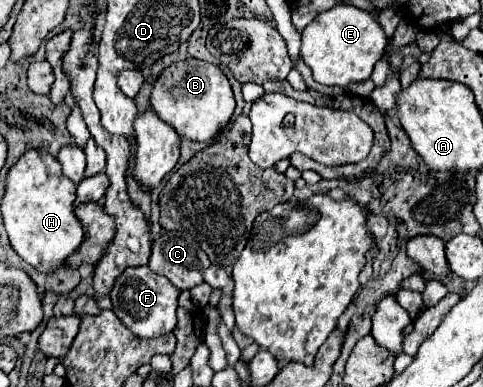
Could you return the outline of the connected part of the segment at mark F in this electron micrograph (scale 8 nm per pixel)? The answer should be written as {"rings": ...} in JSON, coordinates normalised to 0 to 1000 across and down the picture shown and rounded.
{"rings":[[[308,687],[288,693],[263,693],[242,724],[230,749],[230,780],[234,806],[246,817],[246,827],[288,873],[325,873],[337,863],[358,858],[366,837],[366,765],[371,749],[342,718],[308,698]]]}

